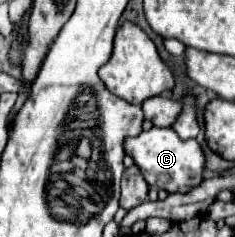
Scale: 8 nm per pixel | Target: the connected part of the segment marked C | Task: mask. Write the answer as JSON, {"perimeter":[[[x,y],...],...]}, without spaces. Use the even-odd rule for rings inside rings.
{"perimeter":[[[151,127],[149,131],[141,131],[137,137],[127,137],[123,141],[123,147],[145,175],[145,181],[149,185],[157,185],[159,189],[165,189],[167,193],[185,193],[203,181],[201,173],[205,167],[205,155],[199,143],[195,139],[181,141],[173,129]]]}

